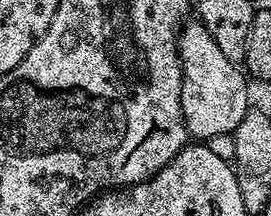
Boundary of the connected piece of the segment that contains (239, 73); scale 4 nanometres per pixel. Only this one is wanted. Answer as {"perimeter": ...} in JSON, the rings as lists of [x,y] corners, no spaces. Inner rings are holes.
{"perimeter":[[[199,20],[189,21],[182,26],[177,37],[179,60],[183,63],[183,90],[181,91],[183,122],[188,134],[195,139],[206,139],[226,133],[234,134],[237,123],[241,123],[249,108],[248,78],[240,66],[225,59],[225,54],[217,48],[213,35],[205,31],[205,27]]]}

